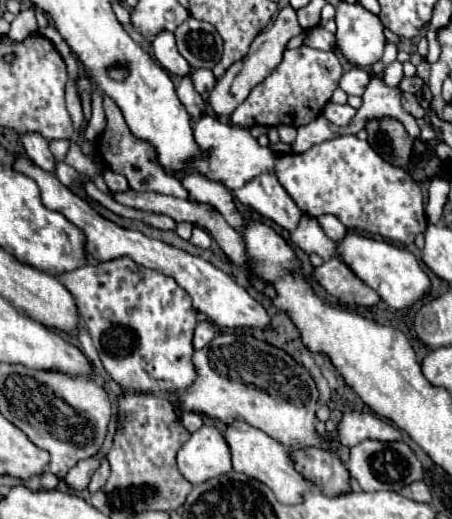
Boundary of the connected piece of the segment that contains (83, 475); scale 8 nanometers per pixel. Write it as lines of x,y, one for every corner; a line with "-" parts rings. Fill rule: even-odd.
94,455
92,459
84,459
84,463
78,463
76,467
72,467
72,471
68,471
68,475
64,477
64,483
74,491
84,491
90,483
90,477
96,471
98,463
100,463
98,455

